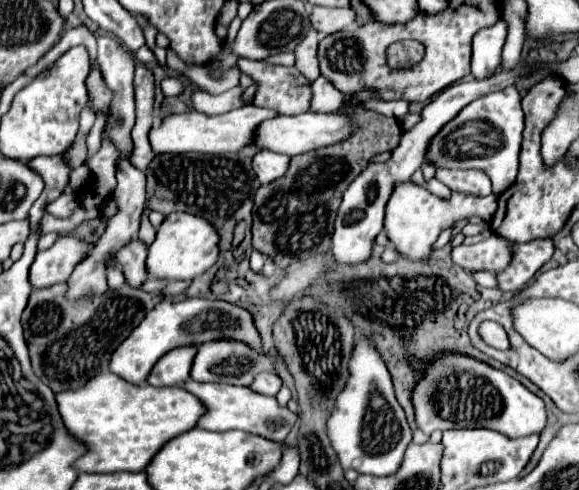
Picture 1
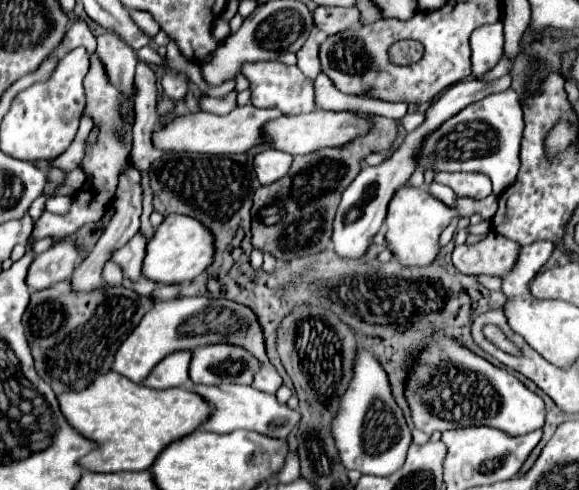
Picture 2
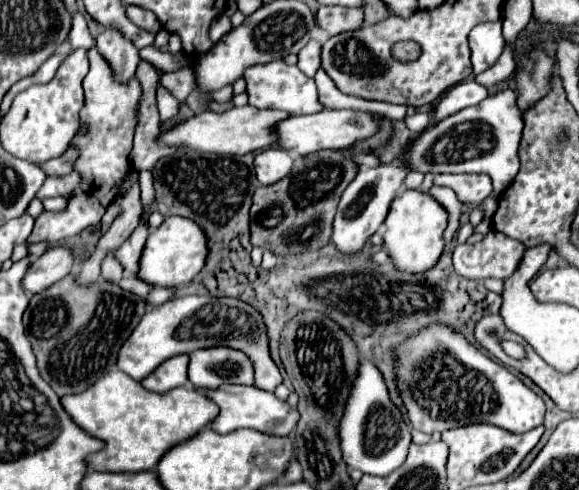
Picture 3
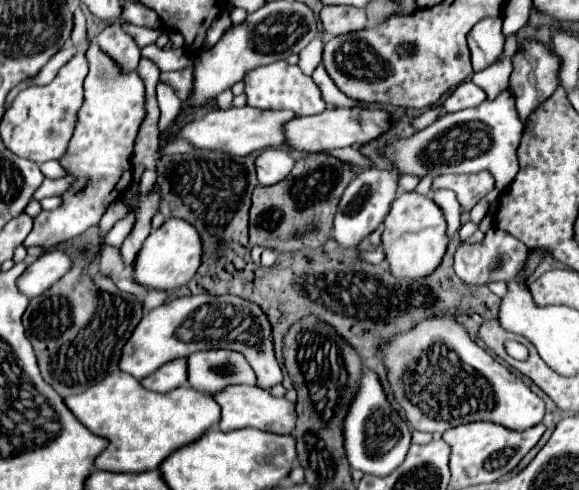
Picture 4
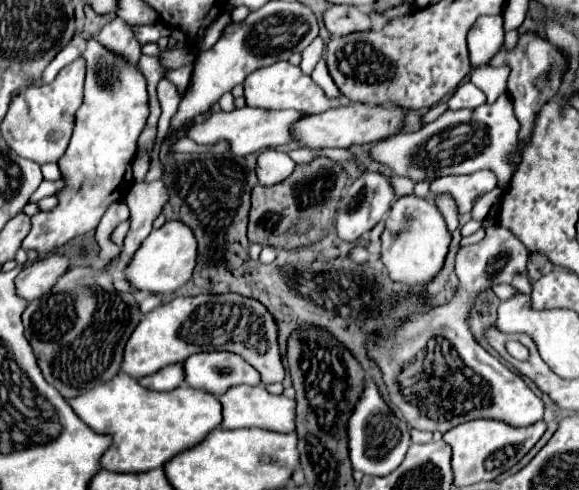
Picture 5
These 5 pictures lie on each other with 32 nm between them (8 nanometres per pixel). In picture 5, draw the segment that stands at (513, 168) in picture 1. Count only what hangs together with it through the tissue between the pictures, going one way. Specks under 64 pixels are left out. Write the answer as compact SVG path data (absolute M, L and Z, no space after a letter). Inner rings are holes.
M504 92L494 104L484 102L480 108L472 110L450 110L412 134L396 134L394 138L374 146L370 156L388 164L396 176L408 176L416 182L448 174L472 174L486 168L502 180L504 188L516 172L512 156L518 146L518 132L520 122L516 120L512 98Z

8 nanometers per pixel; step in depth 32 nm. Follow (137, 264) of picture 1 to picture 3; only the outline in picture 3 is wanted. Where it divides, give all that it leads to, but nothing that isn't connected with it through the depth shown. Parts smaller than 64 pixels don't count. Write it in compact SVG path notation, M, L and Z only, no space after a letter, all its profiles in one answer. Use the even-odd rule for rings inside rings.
M140 224L136 228L136 232L120 246L120 250L114 252L114 256L122 264L124 272L128 272L132 276L138 276L138 270L140 270L140 254L144 252L146 238L148 238L148 228L144 224Z

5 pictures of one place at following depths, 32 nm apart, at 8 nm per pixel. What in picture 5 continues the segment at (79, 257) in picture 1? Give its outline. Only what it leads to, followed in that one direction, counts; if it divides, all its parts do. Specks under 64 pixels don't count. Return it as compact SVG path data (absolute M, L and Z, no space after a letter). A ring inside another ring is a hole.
M48 254L26 266L16 278L16 292L28 302L48 292L56 280L68 270L68 258L62 254Z

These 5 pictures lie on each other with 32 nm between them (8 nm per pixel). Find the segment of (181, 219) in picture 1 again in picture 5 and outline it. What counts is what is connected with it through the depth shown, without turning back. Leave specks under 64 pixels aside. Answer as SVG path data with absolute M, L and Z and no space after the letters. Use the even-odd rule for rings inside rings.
M168 220L162 228L152 230L150 236L142 242L130 264L126 266L126 278L138 288L156 294L172 294L180 286L184 286L196 268L196 238L192 236L192 228L180 224L178 220Z

